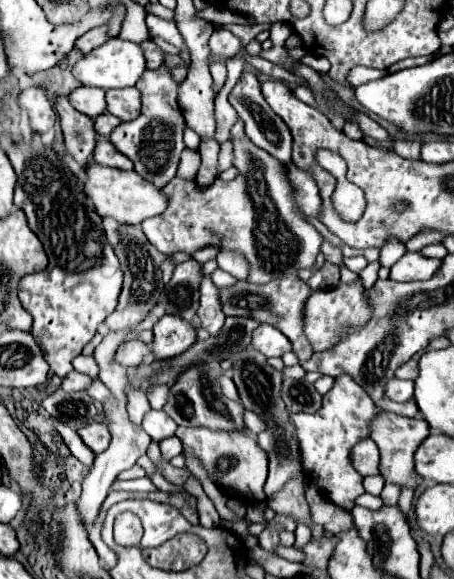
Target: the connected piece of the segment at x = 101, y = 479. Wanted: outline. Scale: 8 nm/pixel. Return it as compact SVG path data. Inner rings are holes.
M134 330L108 332L108 336L98 344L98 348L96 348L94 354L92 354L92 356L96 358L98 366L100 366L100 376L98 376L98 378L100 378L100 380L108 386L108 390L112 392L112 398L102 404L104 416L108 418L108 430L110 430L110 434L112 434L112 442L110 442L110 446L108 446L102 454L96 456L94 466L90 468L88 476L86 476L84 482L82 482L82 494L80 494L80 498L78 498L76 504L78 504L78 510L80 510L80 518L84 520L86 526L96 520L98 510L100 510L100 506L102 506L102 502L104 502L104 498L106 498L110 486L112 486L112 482L116 480L116 476L118 476L122 470L132 468L132 466L136 464L136 460L138 460L142 454L146 454L146 450L148 450L148 446L150 446L150 442L152 442L152 438L150 438L140 426L136 426L136 424L132 424L132 422L128 420L128 414L126 414L126 384L128 384L128 378L126 378L126 370L124 370L120 364L114 362L114 350L116 350L130 334L134 334Z

